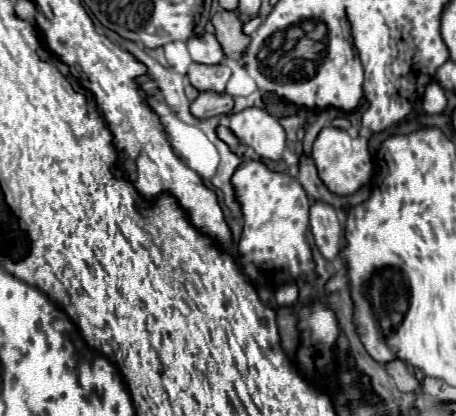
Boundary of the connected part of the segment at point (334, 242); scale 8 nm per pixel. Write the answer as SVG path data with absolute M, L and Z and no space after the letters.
M313 203L311 205L311 231L315 243L325 259L333 261L341 251L341 225L337 211L329 203Z

